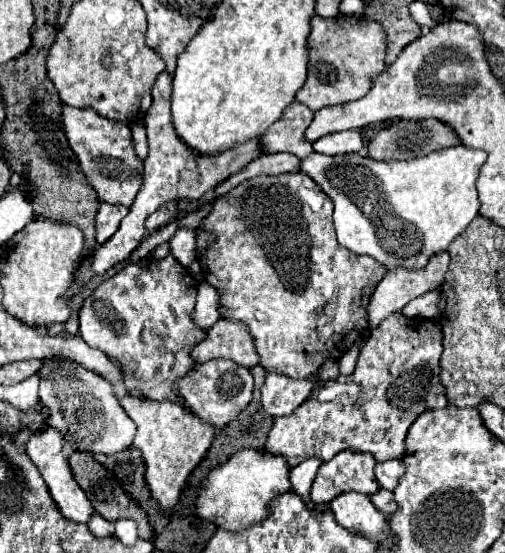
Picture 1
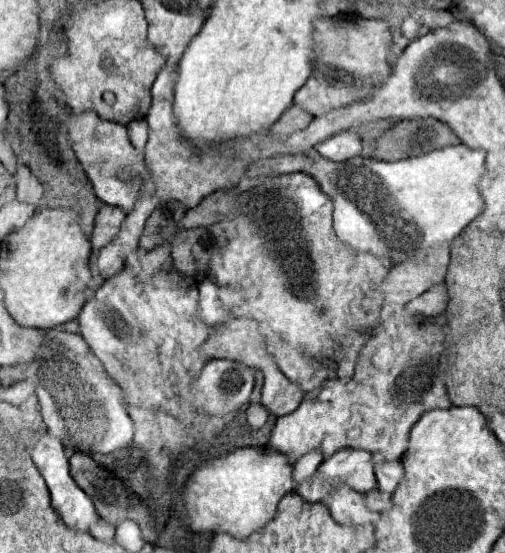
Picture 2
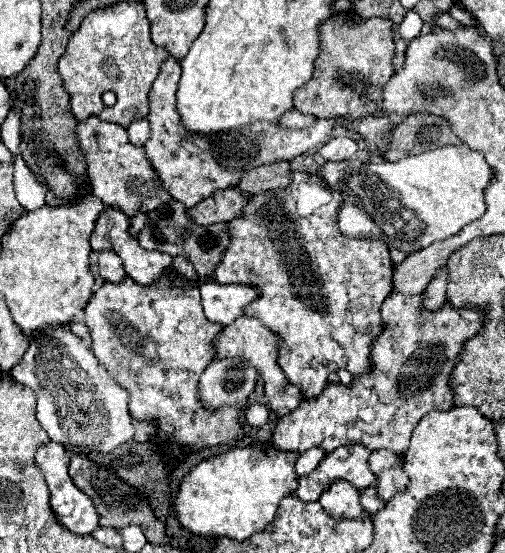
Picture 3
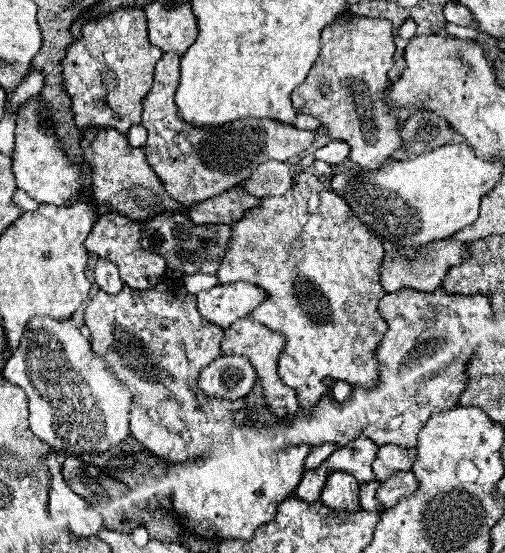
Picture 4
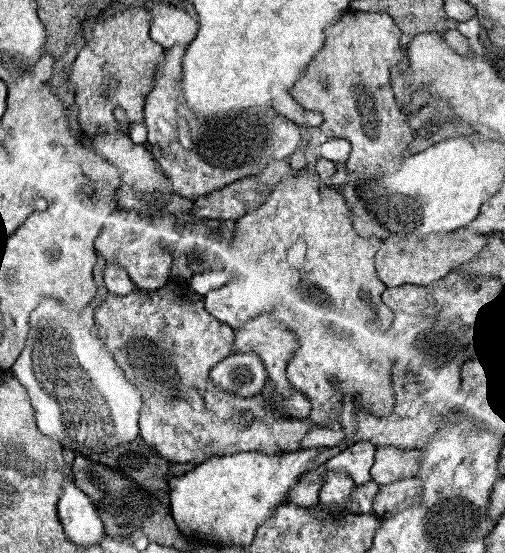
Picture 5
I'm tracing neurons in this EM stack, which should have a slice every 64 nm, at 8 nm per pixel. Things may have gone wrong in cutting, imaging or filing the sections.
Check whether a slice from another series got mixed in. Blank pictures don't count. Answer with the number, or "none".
none

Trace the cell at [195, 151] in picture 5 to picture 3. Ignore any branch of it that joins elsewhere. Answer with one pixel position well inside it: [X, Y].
[192, 167]

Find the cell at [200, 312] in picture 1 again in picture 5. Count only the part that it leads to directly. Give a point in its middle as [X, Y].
[243, 299]

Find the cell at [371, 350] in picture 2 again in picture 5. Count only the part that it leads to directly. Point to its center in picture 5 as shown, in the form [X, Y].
[437, 328]

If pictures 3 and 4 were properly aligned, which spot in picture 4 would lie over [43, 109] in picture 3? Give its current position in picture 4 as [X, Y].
[38, 111]

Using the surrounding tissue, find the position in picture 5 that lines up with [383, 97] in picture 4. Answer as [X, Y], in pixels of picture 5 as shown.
[384, 93]

